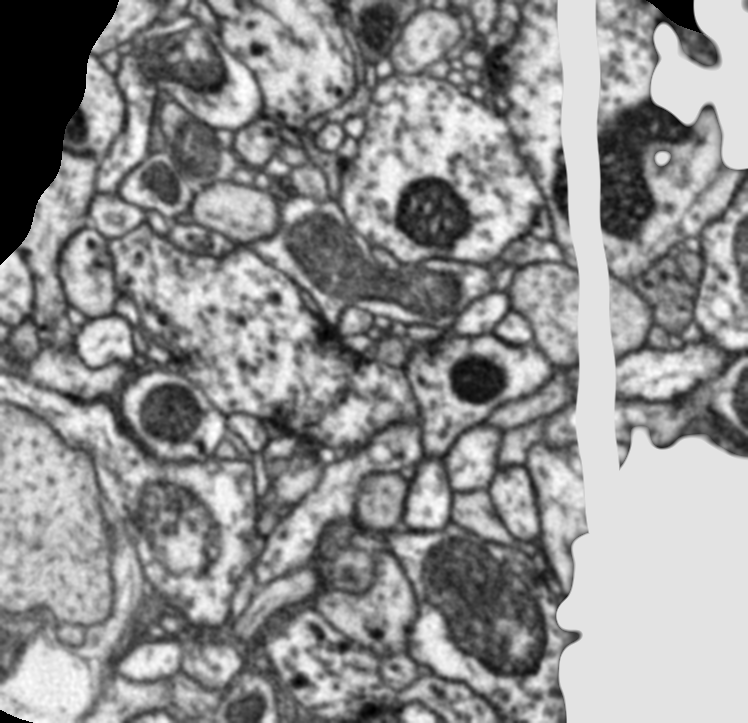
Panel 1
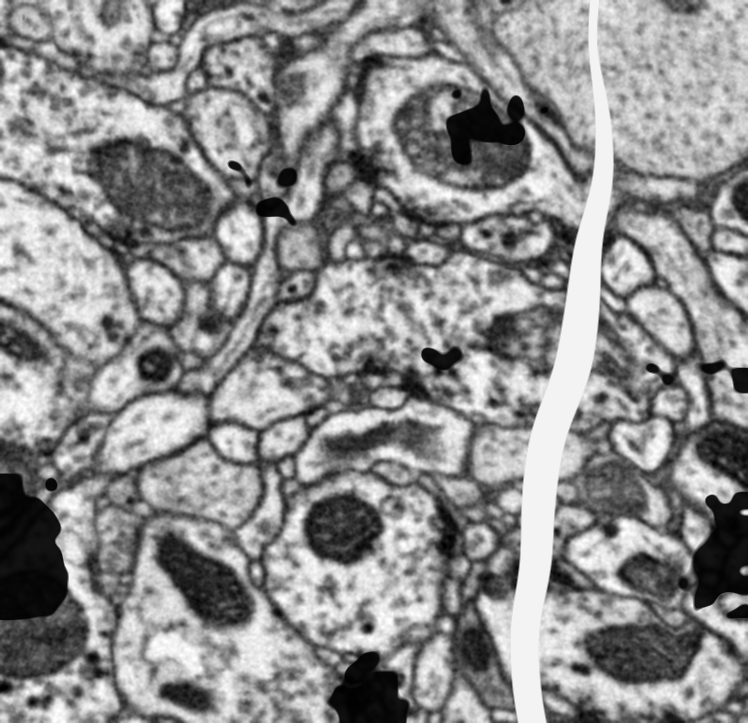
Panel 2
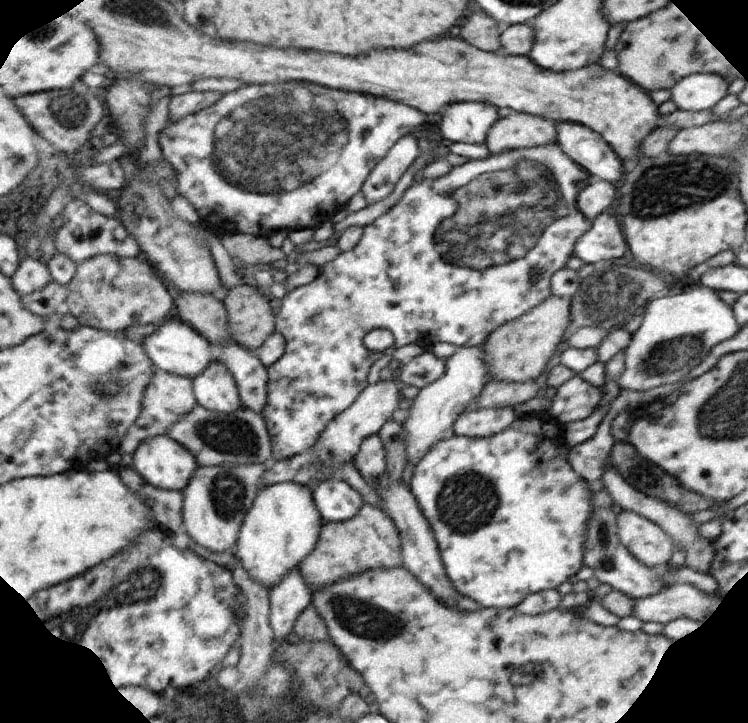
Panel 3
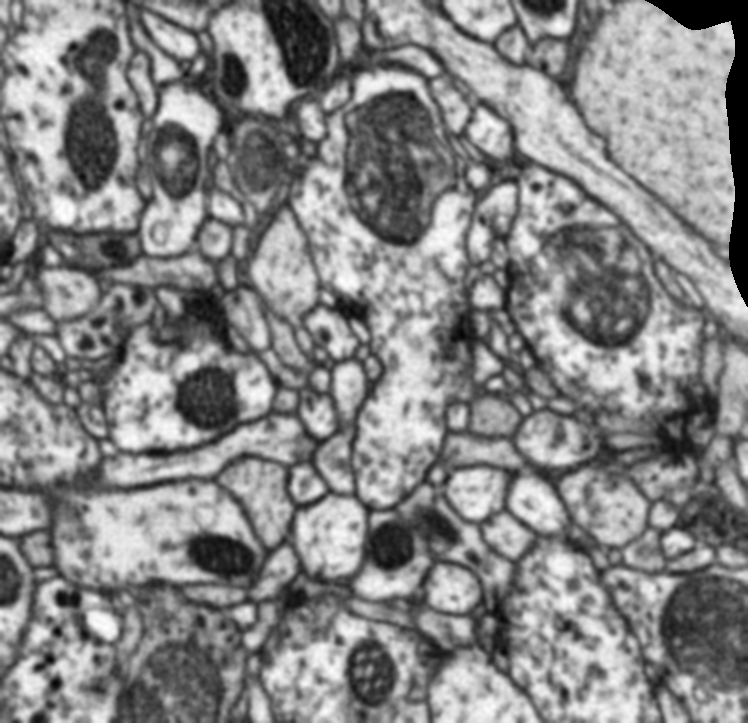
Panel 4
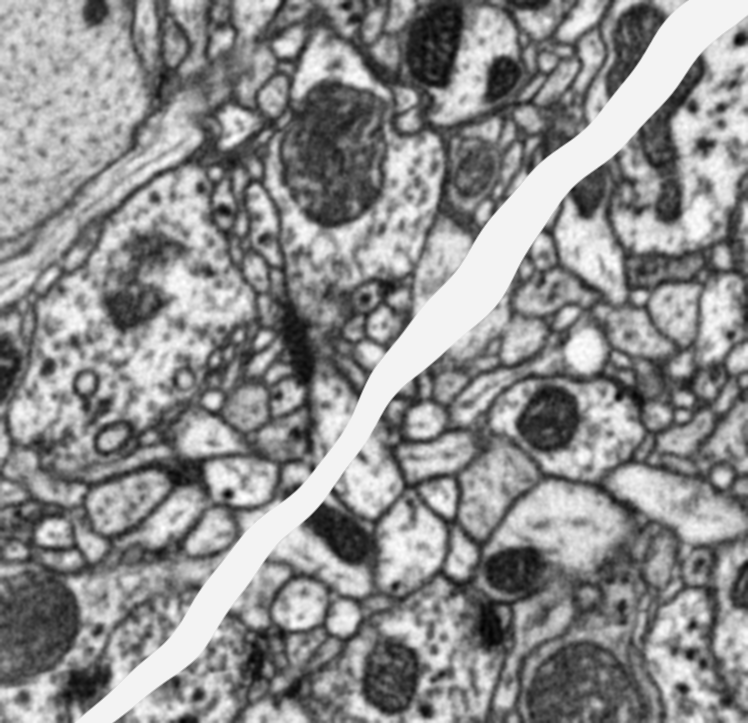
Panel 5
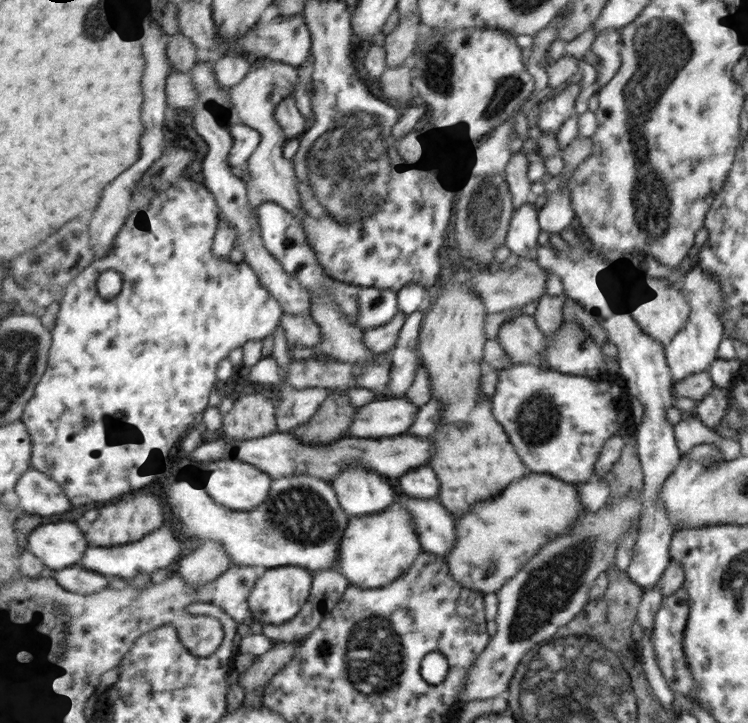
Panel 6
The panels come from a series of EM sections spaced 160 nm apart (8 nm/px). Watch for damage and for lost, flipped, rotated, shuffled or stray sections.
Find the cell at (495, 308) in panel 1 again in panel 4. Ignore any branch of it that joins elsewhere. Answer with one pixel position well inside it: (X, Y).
(315, 413)

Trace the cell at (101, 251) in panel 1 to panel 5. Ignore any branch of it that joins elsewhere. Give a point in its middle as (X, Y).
(275, 97)

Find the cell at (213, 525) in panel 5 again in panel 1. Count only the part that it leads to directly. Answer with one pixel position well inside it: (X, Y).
(473, 509)

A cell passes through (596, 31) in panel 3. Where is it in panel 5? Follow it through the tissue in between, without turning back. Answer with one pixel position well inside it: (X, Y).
(253, 7)

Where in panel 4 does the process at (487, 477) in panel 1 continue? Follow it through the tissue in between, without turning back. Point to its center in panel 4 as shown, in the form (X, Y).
(473, 493)

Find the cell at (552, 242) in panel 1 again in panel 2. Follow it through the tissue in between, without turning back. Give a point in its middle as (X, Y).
(261, 530)

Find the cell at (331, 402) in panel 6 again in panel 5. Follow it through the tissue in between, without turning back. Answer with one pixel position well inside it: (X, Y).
(286, 439)

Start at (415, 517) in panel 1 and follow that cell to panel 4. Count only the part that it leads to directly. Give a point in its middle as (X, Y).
(531, 501)

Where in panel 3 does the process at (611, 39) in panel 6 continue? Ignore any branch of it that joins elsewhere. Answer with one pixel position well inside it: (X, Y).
(747, 336)

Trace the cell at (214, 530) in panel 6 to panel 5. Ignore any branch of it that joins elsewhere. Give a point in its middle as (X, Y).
(326, 540)

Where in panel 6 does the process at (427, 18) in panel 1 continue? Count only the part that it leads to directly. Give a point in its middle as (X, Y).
(660, 312)

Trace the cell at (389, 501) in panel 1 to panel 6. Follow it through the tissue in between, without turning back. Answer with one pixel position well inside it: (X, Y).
(253, 417)

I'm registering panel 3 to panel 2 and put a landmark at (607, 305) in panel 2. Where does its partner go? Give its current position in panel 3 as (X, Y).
(487, 166)

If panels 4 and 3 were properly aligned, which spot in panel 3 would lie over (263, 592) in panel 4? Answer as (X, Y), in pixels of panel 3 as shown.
(283, 600)

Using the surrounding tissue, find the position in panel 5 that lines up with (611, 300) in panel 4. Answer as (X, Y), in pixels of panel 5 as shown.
(125, 290)

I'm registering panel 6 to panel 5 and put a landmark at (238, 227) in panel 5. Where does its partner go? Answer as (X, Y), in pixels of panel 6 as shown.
(249, 237)

